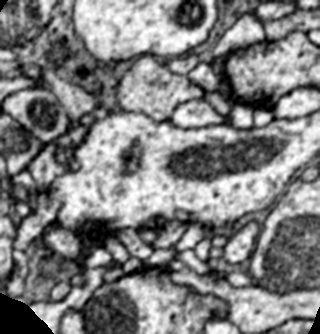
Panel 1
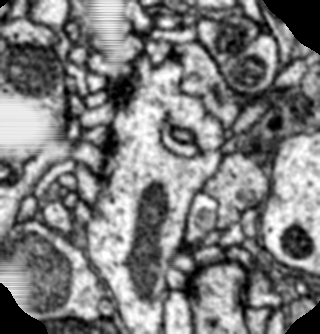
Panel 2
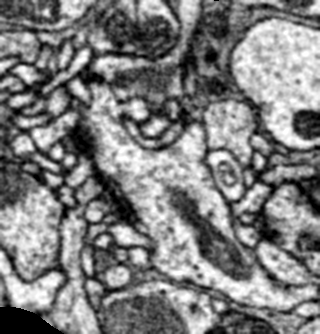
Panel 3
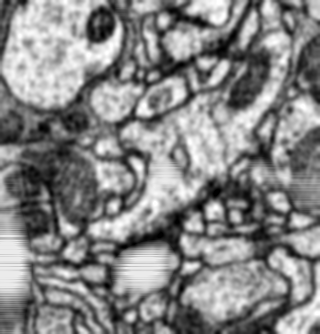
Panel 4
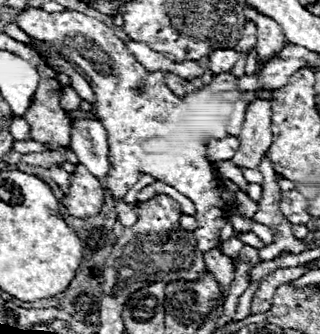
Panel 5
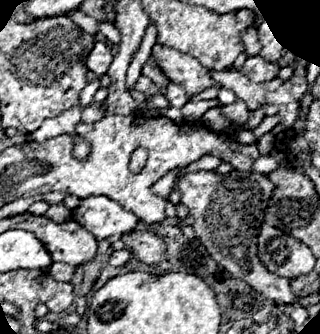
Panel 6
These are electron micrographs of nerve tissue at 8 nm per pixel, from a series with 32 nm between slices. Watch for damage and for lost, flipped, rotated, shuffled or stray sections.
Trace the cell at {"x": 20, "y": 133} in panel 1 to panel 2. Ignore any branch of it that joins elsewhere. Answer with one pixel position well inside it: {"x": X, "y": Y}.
{"x": 221, "y": 39}

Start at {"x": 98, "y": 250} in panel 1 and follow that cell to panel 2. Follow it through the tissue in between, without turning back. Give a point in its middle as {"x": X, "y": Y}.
{"x": 94, "y": 83}

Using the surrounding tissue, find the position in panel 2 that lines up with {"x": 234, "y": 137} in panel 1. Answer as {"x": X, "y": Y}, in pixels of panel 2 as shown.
{"x": 165, "y": 246}

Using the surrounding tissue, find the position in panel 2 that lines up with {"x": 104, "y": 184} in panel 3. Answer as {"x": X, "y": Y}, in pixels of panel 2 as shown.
{"x": 108, "y": 140}

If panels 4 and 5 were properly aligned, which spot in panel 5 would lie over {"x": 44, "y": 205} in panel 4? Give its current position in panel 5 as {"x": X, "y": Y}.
{"x": 169, "y": 289}

